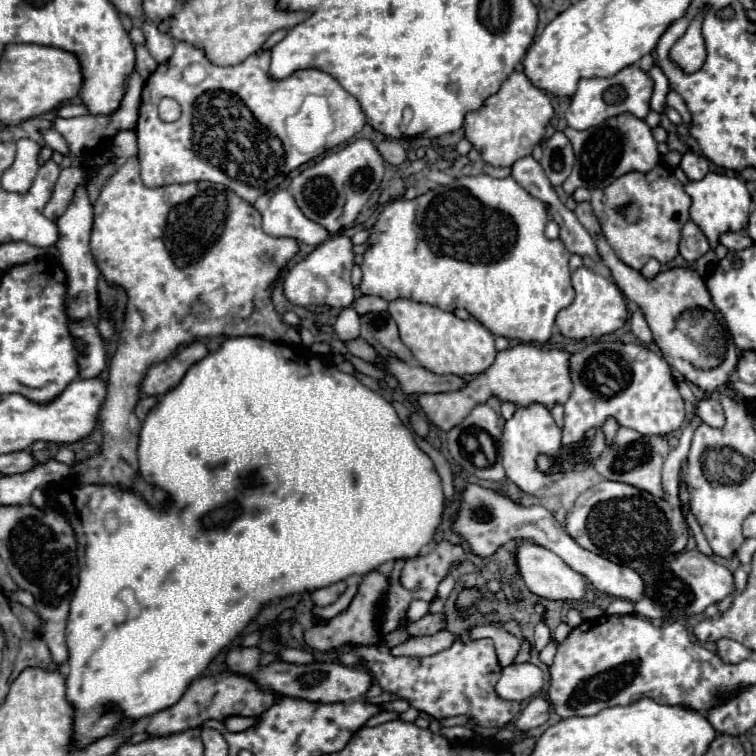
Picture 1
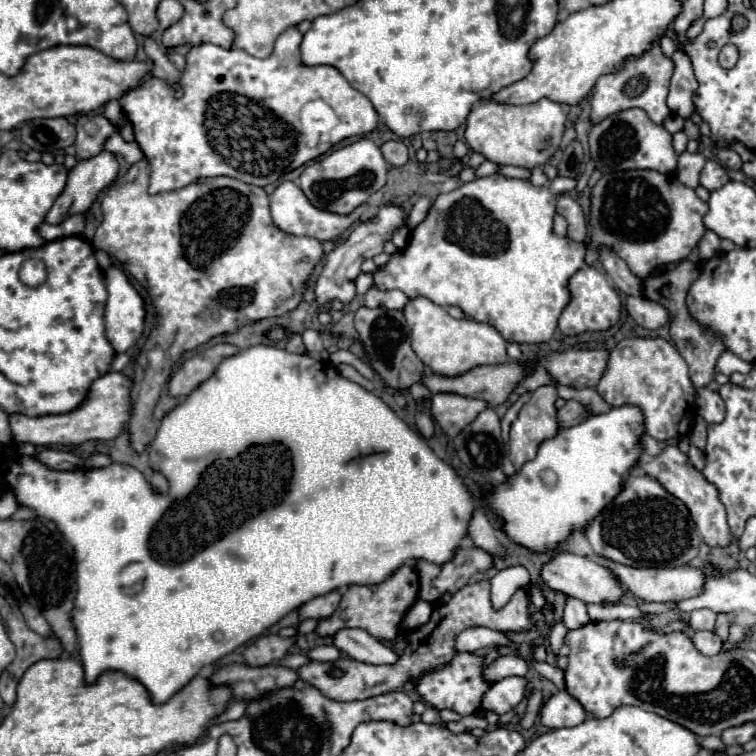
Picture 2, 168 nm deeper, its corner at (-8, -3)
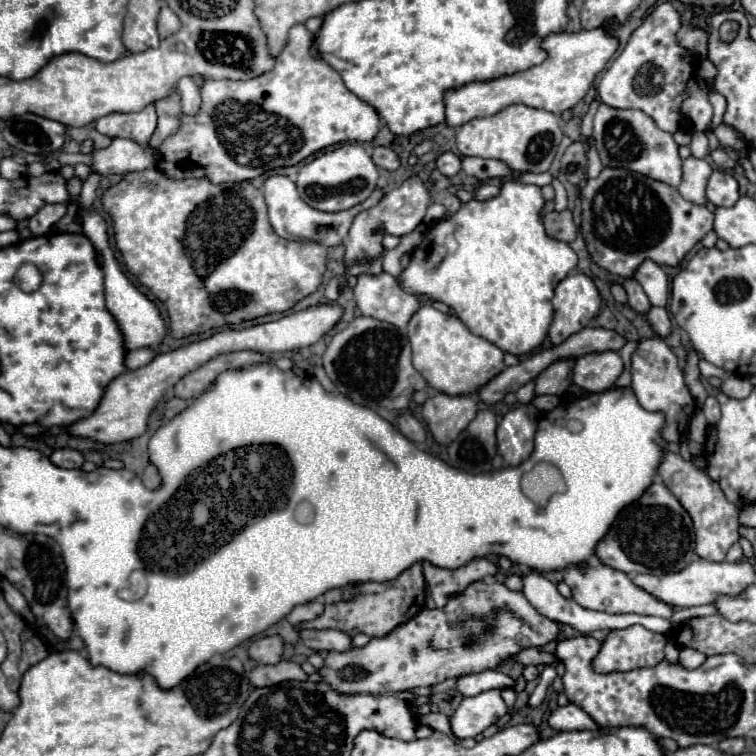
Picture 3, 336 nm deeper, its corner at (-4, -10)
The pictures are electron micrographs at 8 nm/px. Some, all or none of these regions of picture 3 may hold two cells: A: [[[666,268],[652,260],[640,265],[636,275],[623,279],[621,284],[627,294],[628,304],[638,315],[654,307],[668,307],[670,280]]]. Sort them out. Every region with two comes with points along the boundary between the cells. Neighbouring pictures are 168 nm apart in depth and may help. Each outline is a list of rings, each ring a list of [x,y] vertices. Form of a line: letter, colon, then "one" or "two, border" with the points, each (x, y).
A: two, border (632, 277), (639, 283), (651, 305)

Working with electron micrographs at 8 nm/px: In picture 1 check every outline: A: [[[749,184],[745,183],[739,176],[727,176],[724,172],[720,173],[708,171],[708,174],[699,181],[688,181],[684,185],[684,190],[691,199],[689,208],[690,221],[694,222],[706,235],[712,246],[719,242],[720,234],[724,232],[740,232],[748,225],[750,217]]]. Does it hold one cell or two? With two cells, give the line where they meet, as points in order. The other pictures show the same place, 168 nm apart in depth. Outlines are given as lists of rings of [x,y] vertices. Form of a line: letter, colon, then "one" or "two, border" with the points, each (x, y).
A: one

